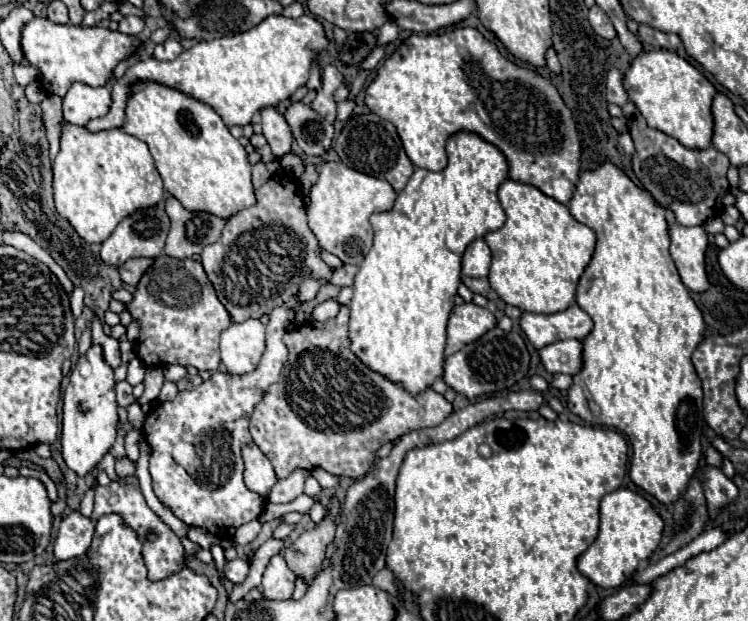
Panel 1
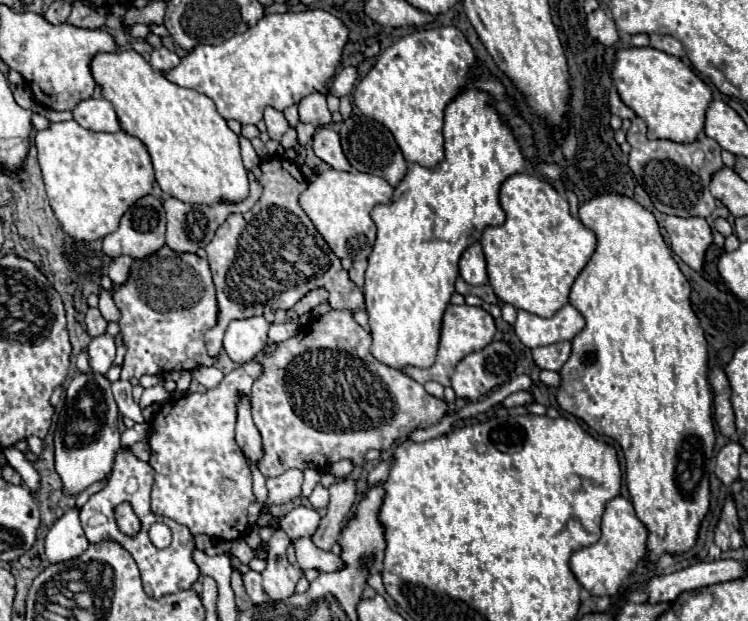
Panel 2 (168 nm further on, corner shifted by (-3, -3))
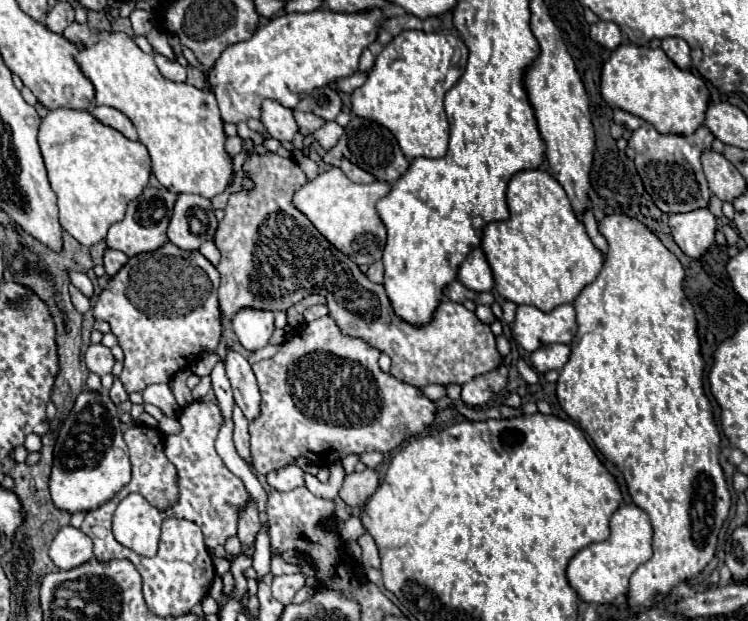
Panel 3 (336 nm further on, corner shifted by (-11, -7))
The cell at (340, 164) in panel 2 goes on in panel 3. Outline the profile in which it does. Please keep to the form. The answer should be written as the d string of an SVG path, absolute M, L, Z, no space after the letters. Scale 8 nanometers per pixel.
M341 159L341 165L339 165L339 169L351 179L351 181L355 181L355 183L371 183L371 181L375 181L375 177L371 175L371 173L365 173L363 169L359 169L357 165L353 165L349 159Z

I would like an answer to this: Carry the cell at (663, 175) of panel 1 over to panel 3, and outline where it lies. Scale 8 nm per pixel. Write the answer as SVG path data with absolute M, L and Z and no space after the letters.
M643 123L637 131L633 131L633 137L629 139L629 145L637 151L635 165L643 179L643 185L647 193L653 197L655 205L663 213L689 213L695 209L709 209L711 189L707 187L707 179L701 167L701 157L705 151L711 151L713 133L703 125L693 135L659 135L651 123Z

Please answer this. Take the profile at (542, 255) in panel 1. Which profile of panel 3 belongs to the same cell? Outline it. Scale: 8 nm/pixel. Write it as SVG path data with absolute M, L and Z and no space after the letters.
M519 171L509 181L507 205L509 219L489 223L481 241L493 269L495 291L517 305L535 305L545 313L573 303L581 289L599 275L603 253L589 239L563 187L545 171Z

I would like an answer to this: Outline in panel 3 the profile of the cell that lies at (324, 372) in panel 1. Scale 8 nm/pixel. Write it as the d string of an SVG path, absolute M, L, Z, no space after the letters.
M331 315L299 325L297 333L293 329L271 359L253 363L253 373L261 391L261 415L249 423L251 455L255 471L263 475L293 465L299 457L329 467L353 453L391 453L405 439L423 433L435 421L435 403L419 387L401 383L383 371L377 363L377 349L361 337L345 335Z

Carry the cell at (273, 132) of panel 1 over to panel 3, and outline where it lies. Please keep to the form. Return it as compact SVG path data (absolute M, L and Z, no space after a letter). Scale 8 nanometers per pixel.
M265 101L263 103L263 125L277 141L293 141L293 135L297 133L297 123L293 119L293 111L279 105L277 101Z

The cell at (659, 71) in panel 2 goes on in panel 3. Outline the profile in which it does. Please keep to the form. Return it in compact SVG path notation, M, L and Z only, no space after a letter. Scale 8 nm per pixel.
M619 45L603 65L601 95L607 105L629 111L655 125L661 135L691 135L705 123L709 89L705 81L689 69L679 69L663 49Z

